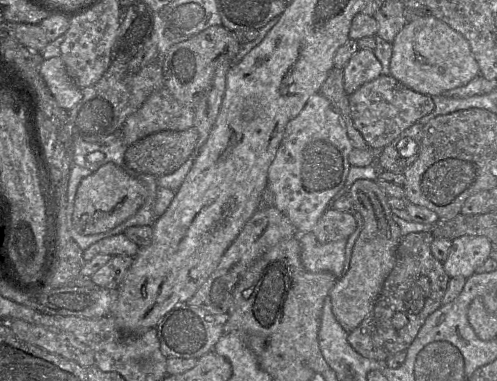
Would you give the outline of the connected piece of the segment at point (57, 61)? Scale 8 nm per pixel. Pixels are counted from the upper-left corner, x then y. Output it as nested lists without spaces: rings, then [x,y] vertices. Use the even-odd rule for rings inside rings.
[[[61,57],[44,59],[40,74],[61,108],[69,111],[81,101],[82,89],[68,75]]]

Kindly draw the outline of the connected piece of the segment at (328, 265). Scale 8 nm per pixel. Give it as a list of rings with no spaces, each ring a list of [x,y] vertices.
[[[312,232],[298,234],[297,239],[301,245],[300,258],[307,271],[311,273],[328,271],[337,279],[344,275],[347,239],[321,244]]]

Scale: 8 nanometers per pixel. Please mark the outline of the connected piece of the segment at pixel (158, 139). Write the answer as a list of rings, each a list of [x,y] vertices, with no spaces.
[[[194,127],[151,134],[127,147],[125,164],[138,173],[156,177],[171,174],[193,153],[198,139]]]

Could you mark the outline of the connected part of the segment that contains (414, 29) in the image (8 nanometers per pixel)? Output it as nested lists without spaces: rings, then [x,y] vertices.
[[[429,13],[408,21],[392,42],[390,76],[418,93],[442,95],[479,75],[480,68],[467,39]]]

